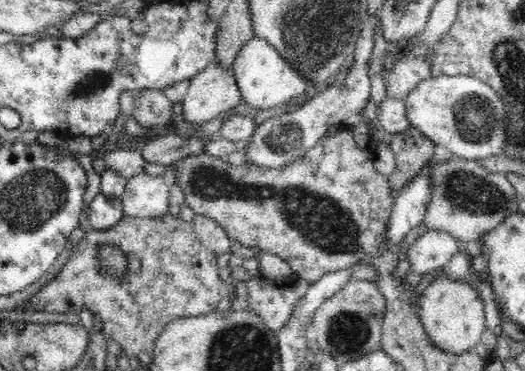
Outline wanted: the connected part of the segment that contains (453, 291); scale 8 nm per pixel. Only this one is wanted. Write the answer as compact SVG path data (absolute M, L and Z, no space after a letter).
M446 276L433 280L419 297L418 316L429 339L441 351L462 355L466 351L479 350L482 333L486 329L484 303L468 282Z

